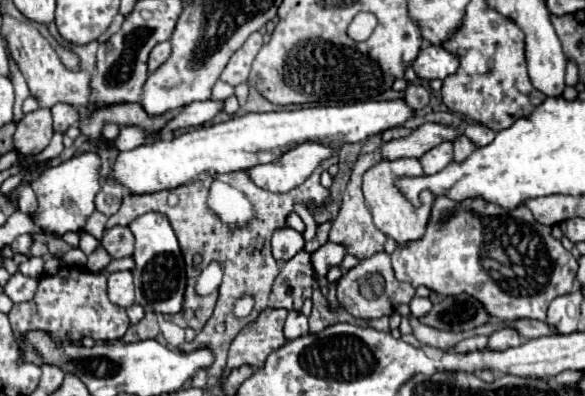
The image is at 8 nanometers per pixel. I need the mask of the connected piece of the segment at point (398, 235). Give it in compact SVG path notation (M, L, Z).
M401 158L401 160L381 160L379 164L375 164L365 176L363 176L363 194L365 200L371 208L373 214L373 222L375 226L391 240L397 242L397 246L405 246L409 242L415 242L417 238L421 238L421 234L425 234L425 226L429 222L429 214L431 214L431 206L433 206L433 196L431 192L423 192L421 196L421 206L415 208L397 188L395 188L395 178L399 176L421 176L421 164L417 158Z

